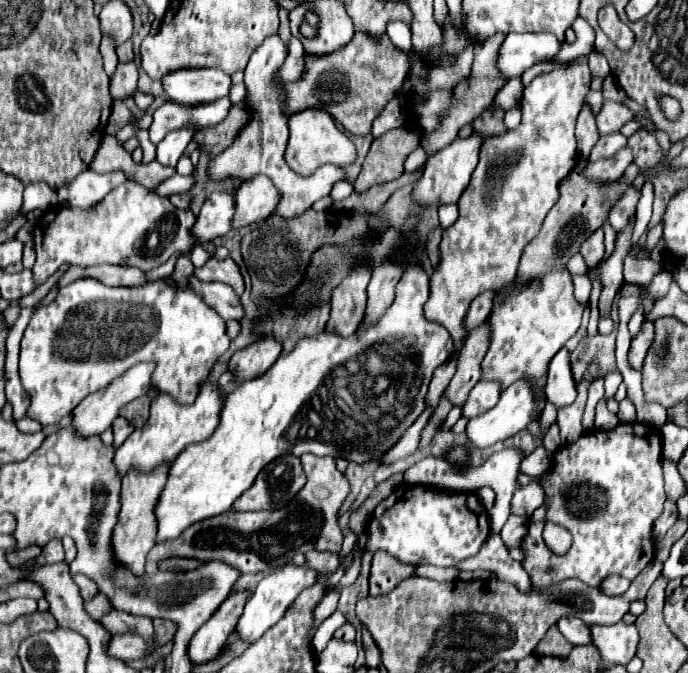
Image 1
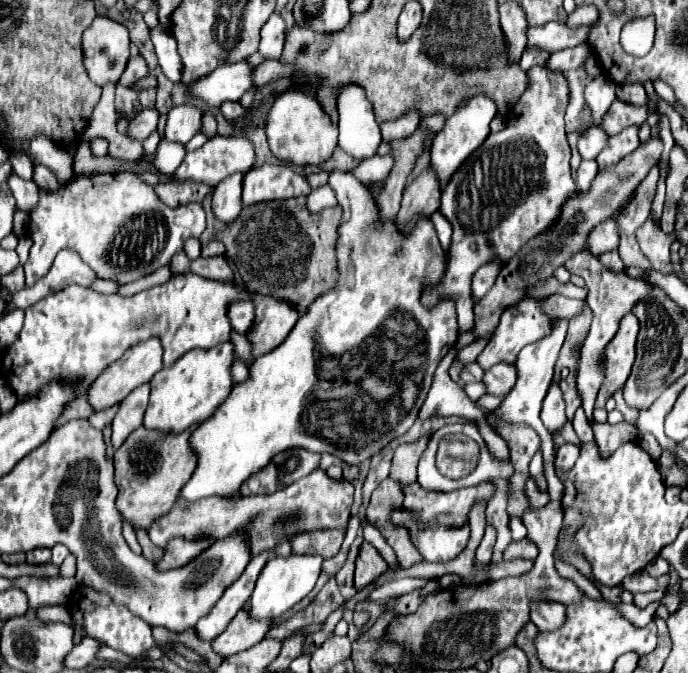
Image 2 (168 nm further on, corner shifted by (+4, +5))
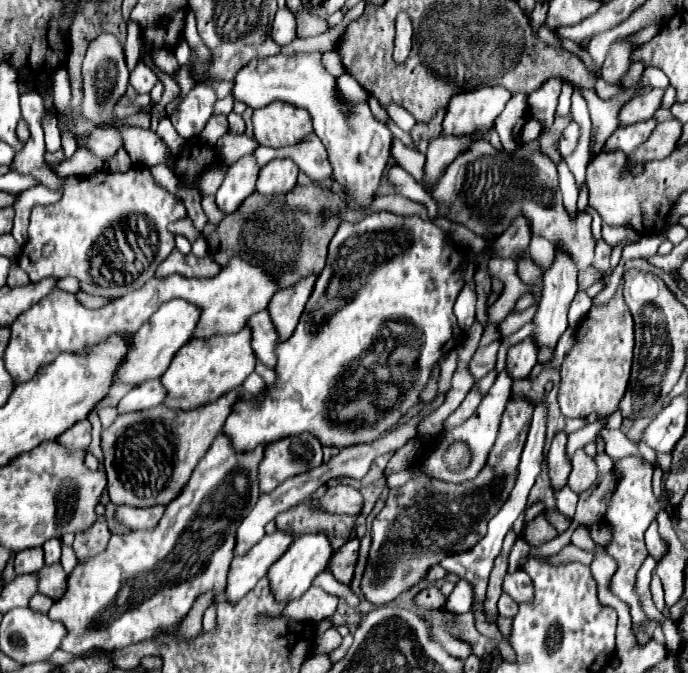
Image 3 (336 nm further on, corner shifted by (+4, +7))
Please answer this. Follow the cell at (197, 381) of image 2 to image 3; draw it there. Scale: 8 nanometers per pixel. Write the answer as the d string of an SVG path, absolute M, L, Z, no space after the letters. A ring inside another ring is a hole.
M244 328L238 334L212 336L208 340L190 340L186 342L170 362L170 368L160 376L162 386L166 388L164 406L174 410L194 410L198 406L210 404L220 396L242 386L248 374L254 372L256 356L250 346L250 330Z

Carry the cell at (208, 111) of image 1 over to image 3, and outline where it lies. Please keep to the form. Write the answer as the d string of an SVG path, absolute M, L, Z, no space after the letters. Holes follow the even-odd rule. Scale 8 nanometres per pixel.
M94 128L92 132L90 132L90 138L84 142L84 144L80 144L80 146L88 146L96 156L100 156L100 158L110 158L116 150L120 150L122 148L122 140L120 140L120 130L114 130L114 128L106 128L106 130L102 130L102 128Z

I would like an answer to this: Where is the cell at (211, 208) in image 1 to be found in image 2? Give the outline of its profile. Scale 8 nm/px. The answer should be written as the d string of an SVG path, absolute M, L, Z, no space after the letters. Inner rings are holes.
M232 174L214 188L212 212L226 224L234 222L242 210L242 180L244 174Z

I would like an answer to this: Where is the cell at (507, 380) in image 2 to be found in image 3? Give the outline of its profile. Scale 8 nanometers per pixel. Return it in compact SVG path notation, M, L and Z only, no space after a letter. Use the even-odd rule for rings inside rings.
M522 340L518 344L514 344L508 350L506 356L506 372L514 378L526 378L530 374L530 370L534 368L534 364L538 362L538 348L532 340Z

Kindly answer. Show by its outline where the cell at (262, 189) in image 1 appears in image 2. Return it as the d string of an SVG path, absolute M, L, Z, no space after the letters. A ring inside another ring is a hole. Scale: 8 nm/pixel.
M270 164L256 166L244 176L244 194L242 194L244 206L308 194L310 194L308 180L290 166L270 166Z

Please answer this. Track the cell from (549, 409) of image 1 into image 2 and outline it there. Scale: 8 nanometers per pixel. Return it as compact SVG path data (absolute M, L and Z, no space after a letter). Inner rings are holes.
M541 450L534 455L529 464L529 473L531 478L536 482L541 492L547 491L547 482L543 474L543 458Z

